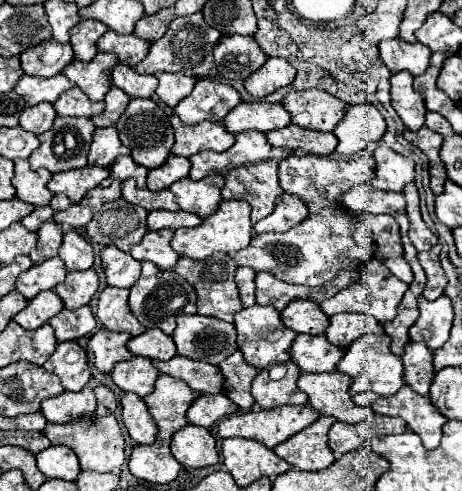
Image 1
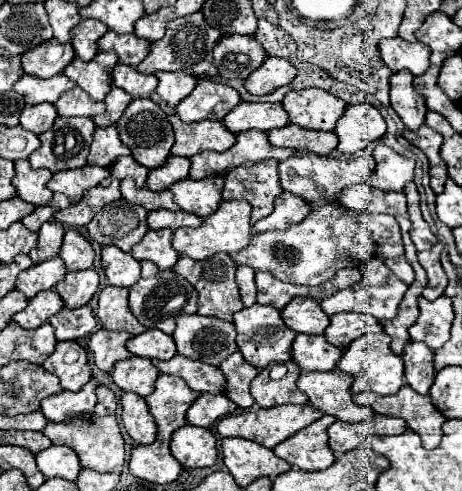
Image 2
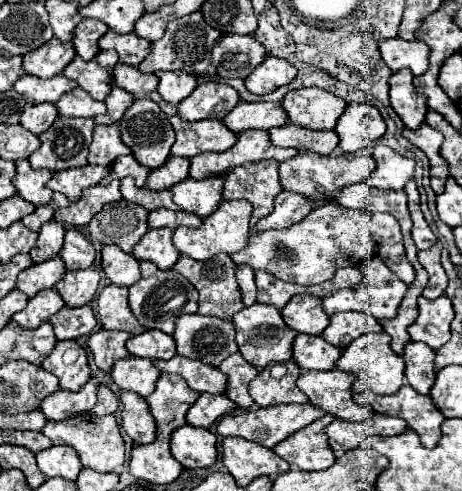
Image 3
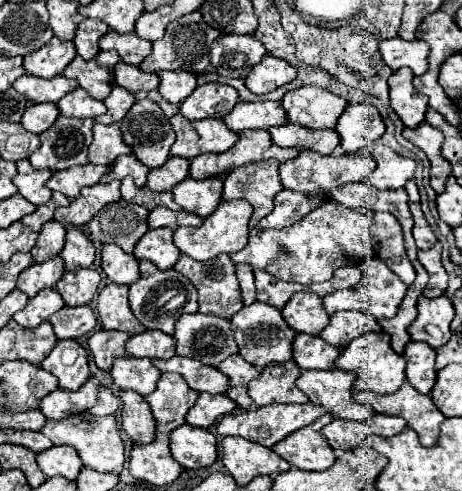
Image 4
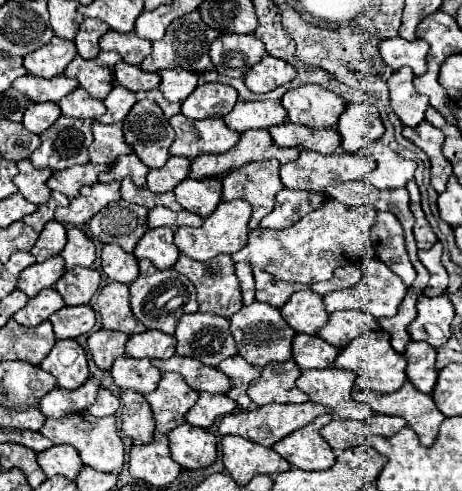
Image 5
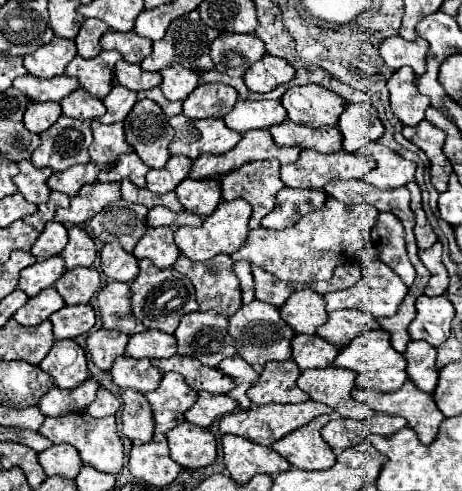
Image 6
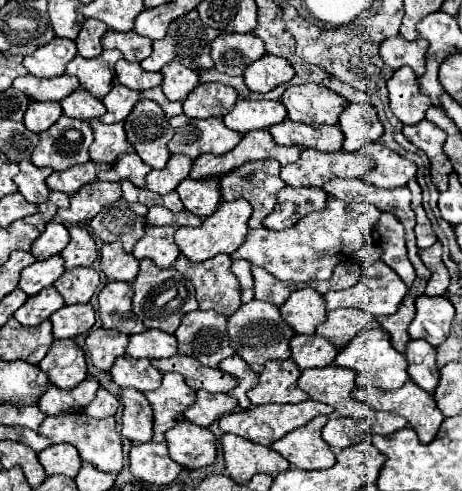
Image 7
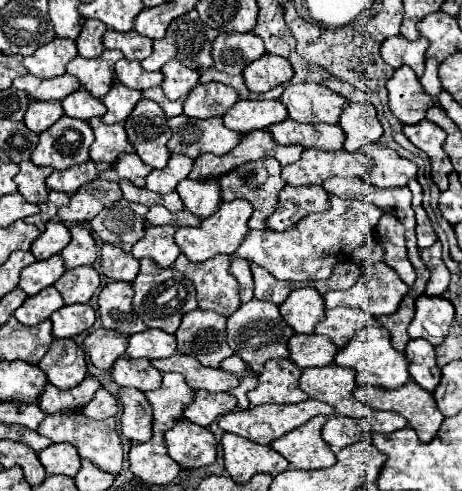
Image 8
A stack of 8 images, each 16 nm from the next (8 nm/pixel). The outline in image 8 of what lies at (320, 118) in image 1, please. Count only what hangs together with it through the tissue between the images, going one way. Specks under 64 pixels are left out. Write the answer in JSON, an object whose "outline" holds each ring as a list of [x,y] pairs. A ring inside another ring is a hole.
{"outline":[[[314,82],[286,86],[280,102],[288,108],[288,116],[292,120],[306,124],[338,124],[338,118],[348,104],[348,100],[340,94]]]}

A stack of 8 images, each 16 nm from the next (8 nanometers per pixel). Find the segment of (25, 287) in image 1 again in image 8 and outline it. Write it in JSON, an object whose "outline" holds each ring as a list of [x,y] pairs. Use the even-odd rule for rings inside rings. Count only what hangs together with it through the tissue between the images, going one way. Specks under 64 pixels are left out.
{"outline":[[[54,254],[50,258],[46,258],[44,262],[34,262],[30,266],[26,266],[20,274],[20,288],[32,296],[38,294],[40,290],[52,286],[62,274],[64,274],[64,260],[60,254]]]}

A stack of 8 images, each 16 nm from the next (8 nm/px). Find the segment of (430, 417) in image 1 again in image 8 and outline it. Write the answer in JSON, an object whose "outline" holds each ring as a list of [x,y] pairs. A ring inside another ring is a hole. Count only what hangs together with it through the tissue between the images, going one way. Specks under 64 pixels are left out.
{"outline":[[[412,378],[396,390],[362,386],[354,390],[354,396],[372,410],[390,410],[404,416],[422,442],[430,442],[444,420],[432,394],[424,392]]]}

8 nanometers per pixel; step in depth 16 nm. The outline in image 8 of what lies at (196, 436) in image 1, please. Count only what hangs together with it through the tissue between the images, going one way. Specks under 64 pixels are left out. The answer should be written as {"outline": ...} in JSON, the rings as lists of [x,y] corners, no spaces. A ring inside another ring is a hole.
{"outline":[[[180,420],[164,436],[168,456],[182,468],[200,468],[216,460],[216,438],[208,428]]]}

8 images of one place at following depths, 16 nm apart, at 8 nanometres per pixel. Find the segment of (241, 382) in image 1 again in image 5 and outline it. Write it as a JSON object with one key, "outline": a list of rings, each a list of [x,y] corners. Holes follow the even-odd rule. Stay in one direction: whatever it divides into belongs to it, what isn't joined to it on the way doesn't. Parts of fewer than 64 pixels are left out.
{"outline":[[[238,354],[226,358],[218,368],[220,368],[224,374],[228,374],[230,380],[232,380],[232,384],[234,384],[232,390],[228,392],[228,396],[230,396],[232,400],[236,400],[240,408],[244,408],[244,410],[250,408],[252,400],[248,398],[246,390],[248,390],[250,382],[260,376],[258,370],[254,370],[254,368],[252,368],[248,362],[244,362],[242,356],[238,356]]]}

